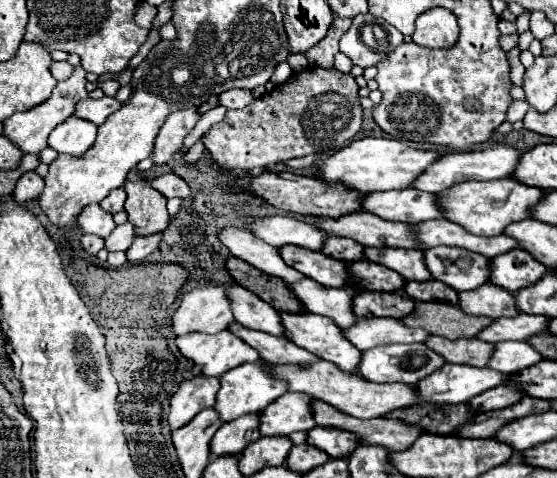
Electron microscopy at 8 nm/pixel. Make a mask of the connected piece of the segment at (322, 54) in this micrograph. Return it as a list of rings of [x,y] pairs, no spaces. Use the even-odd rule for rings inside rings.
[[[334,18],[332,22],[332,28],[328,28],[328,34],[316,44],[312,46],[306,56],[308,56],[308,62],[312,66],[322,66],[322,68],[332,68],[332,60],[334,60],[334,54],[338,52],[338,42],[342,38],[342,34],[350,28],[350,18]]]

